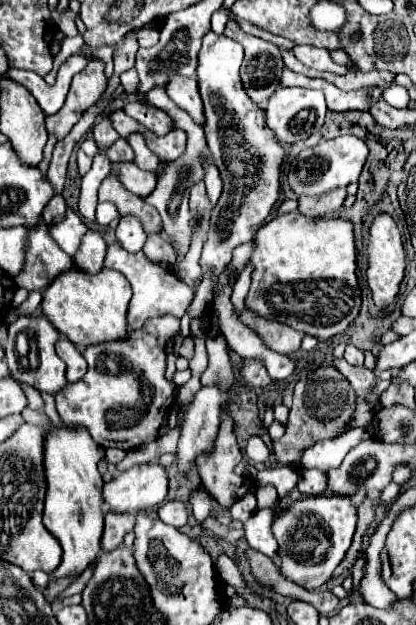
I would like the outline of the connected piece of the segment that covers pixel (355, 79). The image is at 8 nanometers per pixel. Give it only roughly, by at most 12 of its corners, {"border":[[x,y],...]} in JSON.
{"border":[[320,72],[334,82],[340,90],[380,86],[394,78],[388,72],[356,72],[346,76]]}

